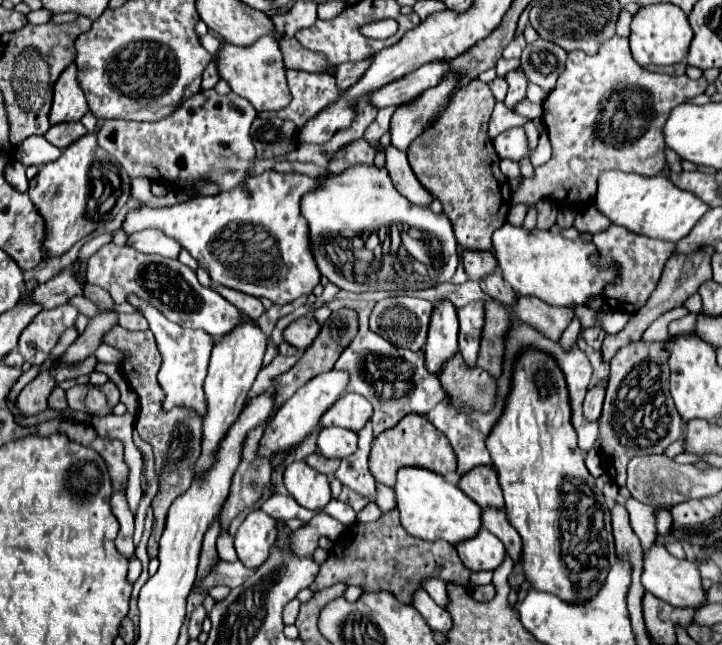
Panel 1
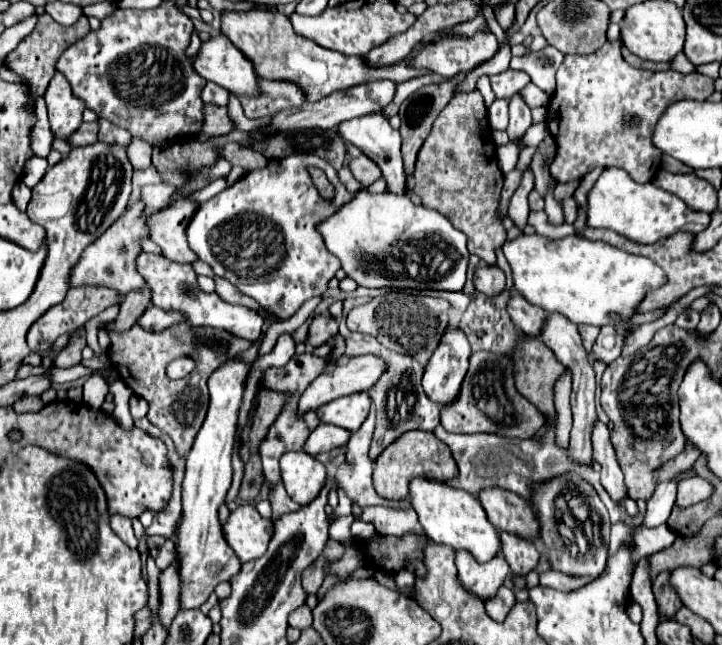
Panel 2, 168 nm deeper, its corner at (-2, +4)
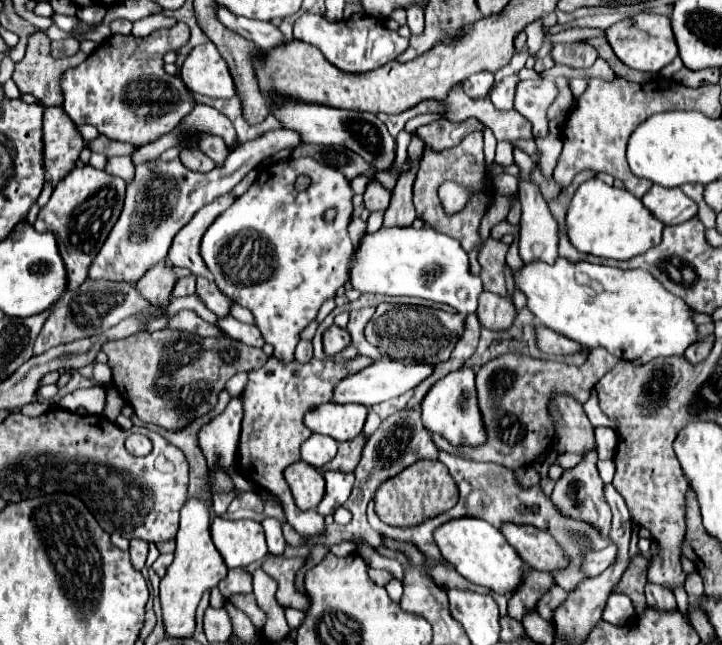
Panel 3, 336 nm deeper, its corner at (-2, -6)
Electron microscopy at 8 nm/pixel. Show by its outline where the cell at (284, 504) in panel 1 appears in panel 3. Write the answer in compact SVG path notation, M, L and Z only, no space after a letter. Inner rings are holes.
M263 518L261 526L265 530L265 538L269 544L269 552L271 554L283 554L285 550L285 538L281 534L281 524L277 518Z

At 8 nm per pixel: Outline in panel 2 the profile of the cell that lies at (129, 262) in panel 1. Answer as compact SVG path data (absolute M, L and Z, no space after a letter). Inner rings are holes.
M143 252L137 260L137 268L139 268L139 274L145 278L145 282L151 284L155 304L159 308L183 308L183 312L187 312L187 320L195 326L223 328L223 330L235 332L235 336L243 336L247 340L259 338L263 318L255 310L249 310L245 306L231 306L231 304L219 300L219 296L215 296L215 294L201 292L197 288L197 274L195 274L191 264L173 262L173 260L167 260L163 256Z

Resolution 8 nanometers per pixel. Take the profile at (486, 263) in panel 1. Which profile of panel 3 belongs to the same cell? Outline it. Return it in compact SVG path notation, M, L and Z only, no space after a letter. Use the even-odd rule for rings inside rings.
M483 292L479 296L477 316L479 316L479 322L489 330L507 330L513 324L515 306L509 298Z

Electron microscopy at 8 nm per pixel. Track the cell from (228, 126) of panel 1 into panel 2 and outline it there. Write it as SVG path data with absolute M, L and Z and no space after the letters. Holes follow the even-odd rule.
M213 104L205 106L205 124L203 132L213 134L213 136L223 136L233 130L233 122L227 116L227 108L219 108Z

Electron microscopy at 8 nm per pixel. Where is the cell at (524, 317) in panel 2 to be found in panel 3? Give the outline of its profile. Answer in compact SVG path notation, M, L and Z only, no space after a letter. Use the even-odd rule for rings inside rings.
M537 326L537 342L539 342L539 350L543 350L545 354L557 354L557 356L563 356L563 354L571 354L571 352L577 352L581 346L549 328L543 328L543 326Z

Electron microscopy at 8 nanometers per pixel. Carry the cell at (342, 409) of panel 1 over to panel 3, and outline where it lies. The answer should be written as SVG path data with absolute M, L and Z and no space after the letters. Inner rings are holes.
M329 402L307 412L305 424L317 434L327 434L337 442L345 442L361 434L365 418L367 418L365 406Z

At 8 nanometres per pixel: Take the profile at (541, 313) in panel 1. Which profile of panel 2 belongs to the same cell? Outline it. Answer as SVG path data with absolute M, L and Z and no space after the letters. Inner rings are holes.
M547 314L547 328L543 328L541 340L553 350L555 358L571 370L573 378L573 392L571 392L571 410L573 410L573 430L571 430L571 444L569 444L569 458L581 466L591 466L593 456L591 456L591 430L597 422L597 412L595 412L595 372L589 362L589 356L581 344L577 326L571 324L565 316L555 316Z

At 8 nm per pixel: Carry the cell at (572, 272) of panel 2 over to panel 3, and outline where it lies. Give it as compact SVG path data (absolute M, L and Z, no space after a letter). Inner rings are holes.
M557 258L555 264L529 262L515 272L515 288L525 294L527 308L533 312L541 326L547 326L585 348L607 348L615 358L635 360L639 358L647 364L659 356L683 354L689 344L697 340L695 324L691 320L691 308L675 294L663 288L663 284L647 274L647 270L623 270L591 262L571 262L567 258Z

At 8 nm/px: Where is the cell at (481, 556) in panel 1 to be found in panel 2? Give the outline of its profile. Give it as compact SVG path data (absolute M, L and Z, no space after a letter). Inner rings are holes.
M457 552L455 566L461 586L467 592L473 592L473 596L481 602L491 600L507 578L507 574L511 572L503 556L497 556L487 564L479 564L473 560L473 556L467 556L467 552Z

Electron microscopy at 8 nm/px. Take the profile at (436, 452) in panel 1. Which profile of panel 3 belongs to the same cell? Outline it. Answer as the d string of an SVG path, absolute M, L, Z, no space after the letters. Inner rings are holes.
M423 460L407 466L395 478L387 478L383 486L375 492L375 512L379 518L391 526L413 526L421 524L425 518L441 514L457 504L459 490L449 470L439 460Z

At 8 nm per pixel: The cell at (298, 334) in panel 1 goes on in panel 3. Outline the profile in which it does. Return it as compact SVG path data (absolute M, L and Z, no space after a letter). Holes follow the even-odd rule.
M333 324L323 334L323 350L325 350L327 356L335 356L335 354L339 354L349 344L349 340L351 340L349 332Z

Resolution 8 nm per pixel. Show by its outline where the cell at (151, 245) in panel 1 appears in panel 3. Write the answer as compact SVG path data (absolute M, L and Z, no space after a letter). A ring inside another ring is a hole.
M225 194L223 198L217 198L215 202L203 206L203 210L199 210L199 214L195 214L195 218L191 218L191 222L187 226L183 226L183 230L179 230L179 234L173 238L167 260L173 266L189 268L195 276L203 276L203 278L211 280L211 272L207 270L205 262L199 256L199 242L201 242L201 236L205 234L205 230L211 226L211 222L221 212L225 212L233 204L233 200L235 198L231 194Z

